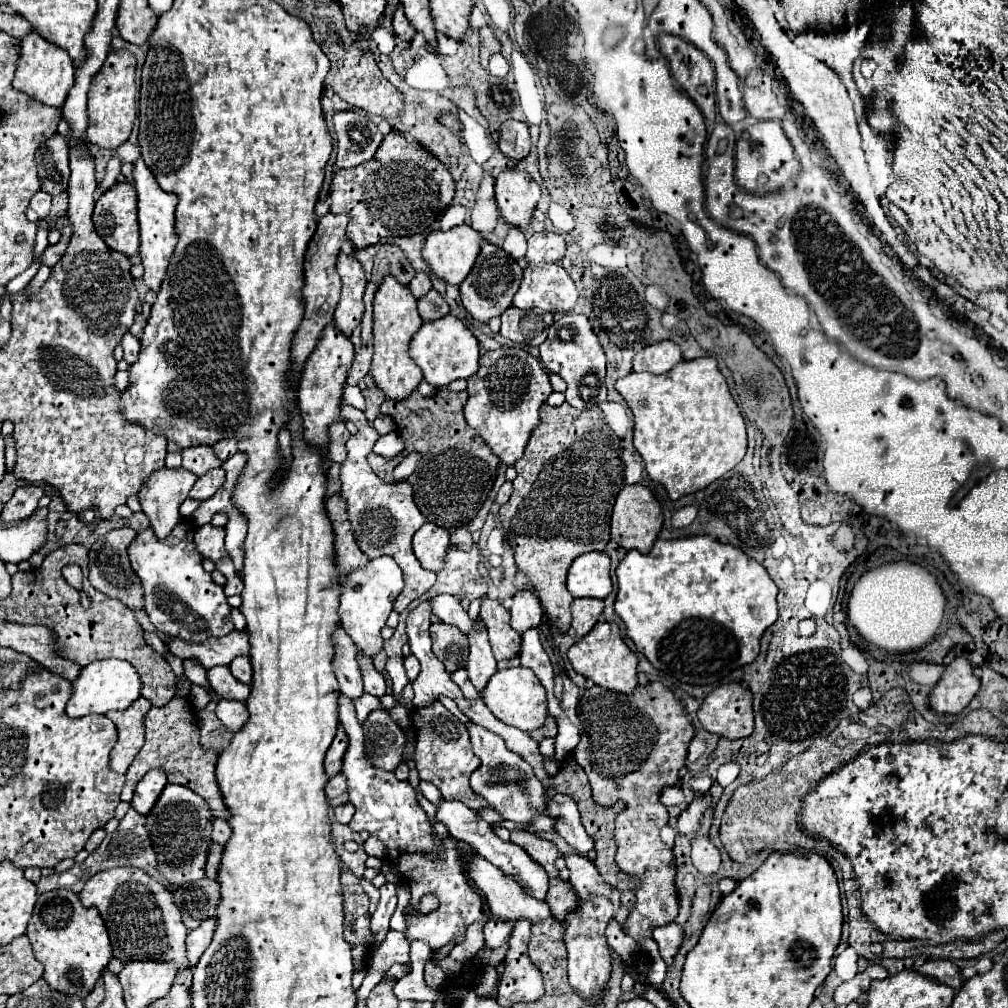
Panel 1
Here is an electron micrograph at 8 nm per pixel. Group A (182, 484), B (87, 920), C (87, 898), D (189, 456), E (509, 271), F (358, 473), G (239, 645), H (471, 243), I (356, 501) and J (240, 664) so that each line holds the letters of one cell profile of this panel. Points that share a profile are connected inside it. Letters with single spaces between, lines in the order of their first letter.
A
B
C
D
E
F I
G
H
J

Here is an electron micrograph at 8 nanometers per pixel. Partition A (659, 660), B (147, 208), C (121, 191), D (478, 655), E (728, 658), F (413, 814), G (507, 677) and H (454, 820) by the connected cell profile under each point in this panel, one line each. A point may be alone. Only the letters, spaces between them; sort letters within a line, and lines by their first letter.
A E
B
C
D
F
G
H

